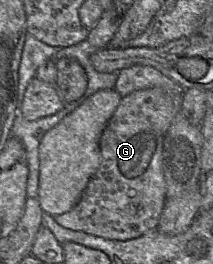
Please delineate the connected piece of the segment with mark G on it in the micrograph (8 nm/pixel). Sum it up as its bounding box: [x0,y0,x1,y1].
[54,88,178,241]

